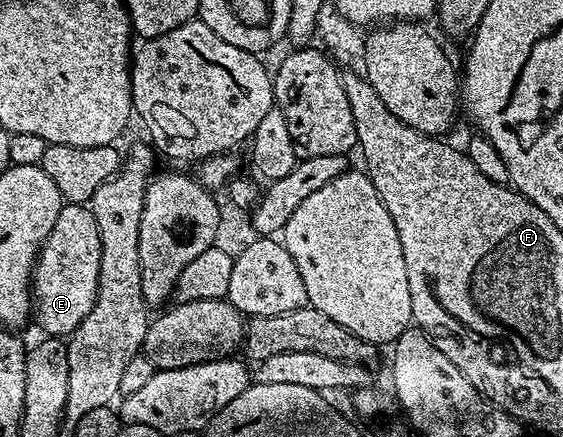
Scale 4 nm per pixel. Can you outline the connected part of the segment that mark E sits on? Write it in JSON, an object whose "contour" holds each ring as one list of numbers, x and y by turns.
{"contour":[[65,204,32,267,34,322,36,318,45,335,70,336,82,324,86,312,94,308,101,258,102,240,98,240,98,224,91,209,84,204]]}

